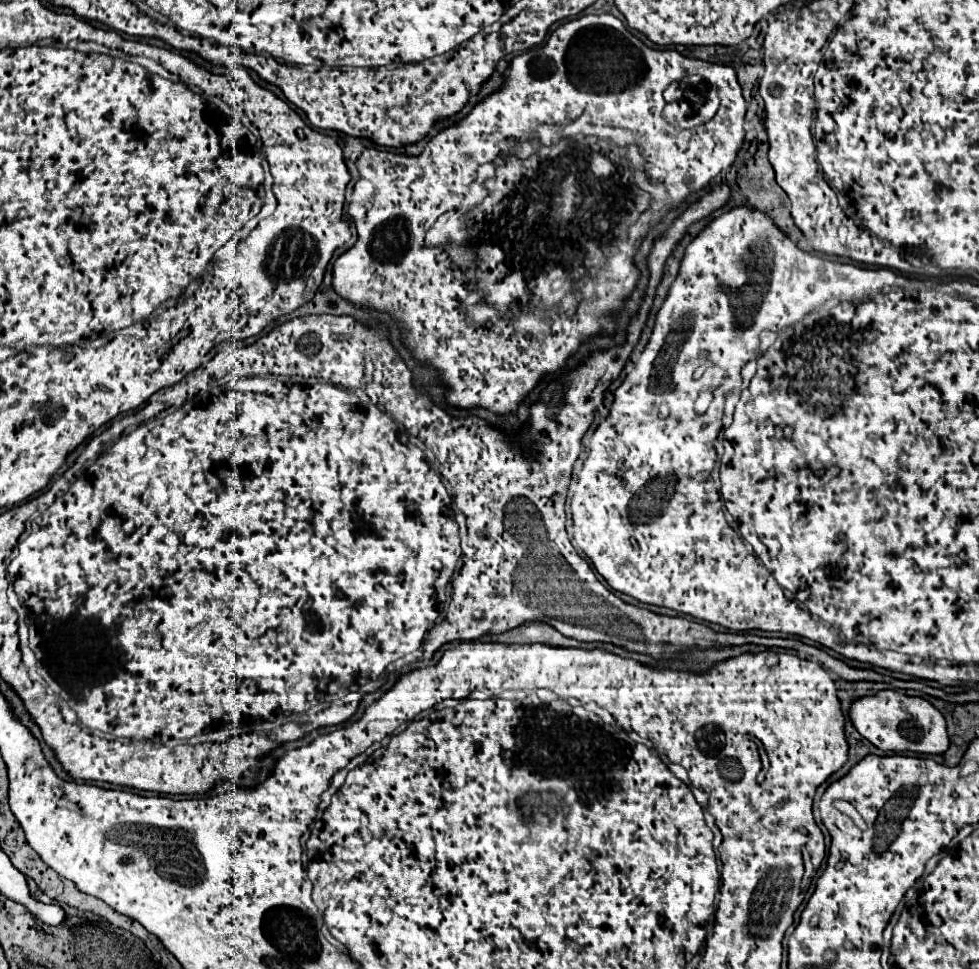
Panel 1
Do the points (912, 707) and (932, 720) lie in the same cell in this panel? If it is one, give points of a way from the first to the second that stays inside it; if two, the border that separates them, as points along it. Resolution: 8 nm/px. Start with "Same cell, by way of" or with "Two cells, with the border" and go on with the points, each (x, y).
Same cell, by way of (936, 716)

